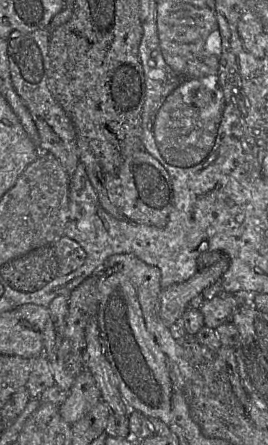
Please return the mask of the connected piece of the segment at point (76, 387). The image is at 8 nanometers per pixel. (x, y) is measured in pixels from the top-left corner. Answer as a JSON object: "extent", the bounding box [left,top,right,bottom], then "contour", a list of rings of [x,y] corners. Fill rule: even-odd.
{"extent":[59,370,101,425],"contour":[[[89,370],[75,377],[67,399],[59,406],[61,417],[70,425],[80,420],[101,400],[98,385]]]}

